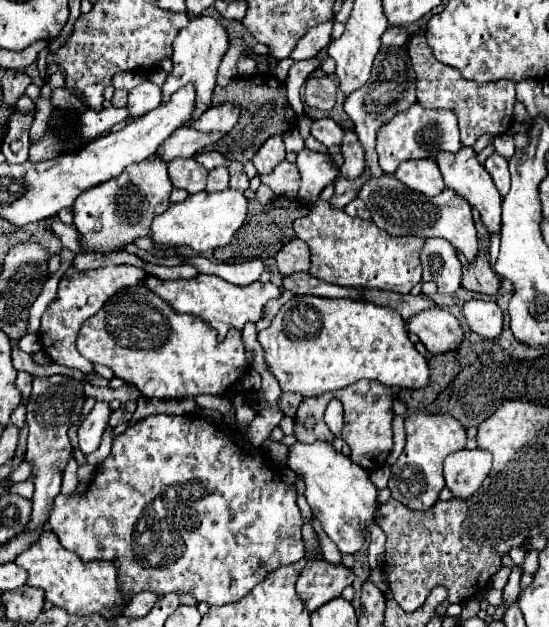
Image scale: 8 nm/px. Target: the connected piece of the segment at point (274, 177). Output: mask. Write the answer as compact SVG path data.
M282 161L272 173L260 175L260 181L268 185L275 195L282 197L297 197L298 185L300 185L300 173L296 163Z

